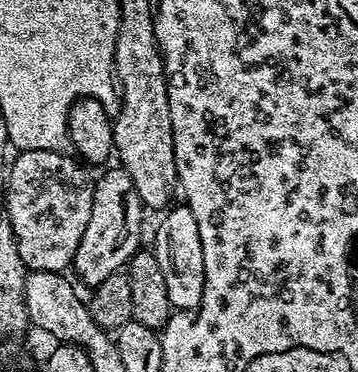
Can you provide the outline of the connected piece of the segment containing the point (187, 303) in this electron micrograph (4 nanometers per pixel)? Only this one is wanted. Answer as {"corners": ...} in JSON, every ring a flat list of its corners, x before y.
{"corners":[[174,204,159,218,162,219,158,222,152,249,160,263,160,272,164,272,164,284,168,284,168,300,175,311,197,311,204,296,204,244,200,244,196,216,192,216,186,205]]}

